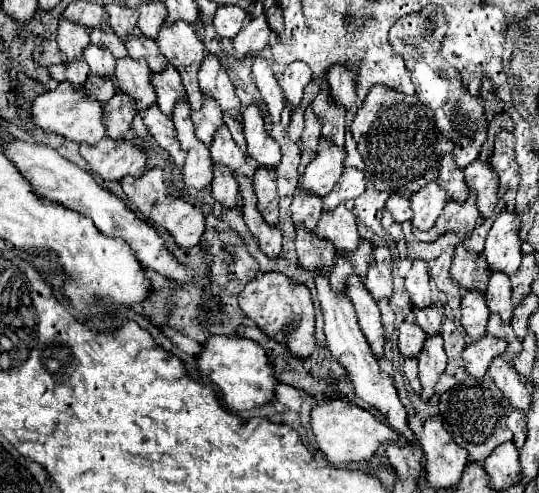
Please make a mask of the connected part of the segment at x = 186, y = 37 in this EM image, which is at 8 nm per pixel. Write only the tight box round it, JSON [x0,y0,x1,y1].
[156,21,204,111]

